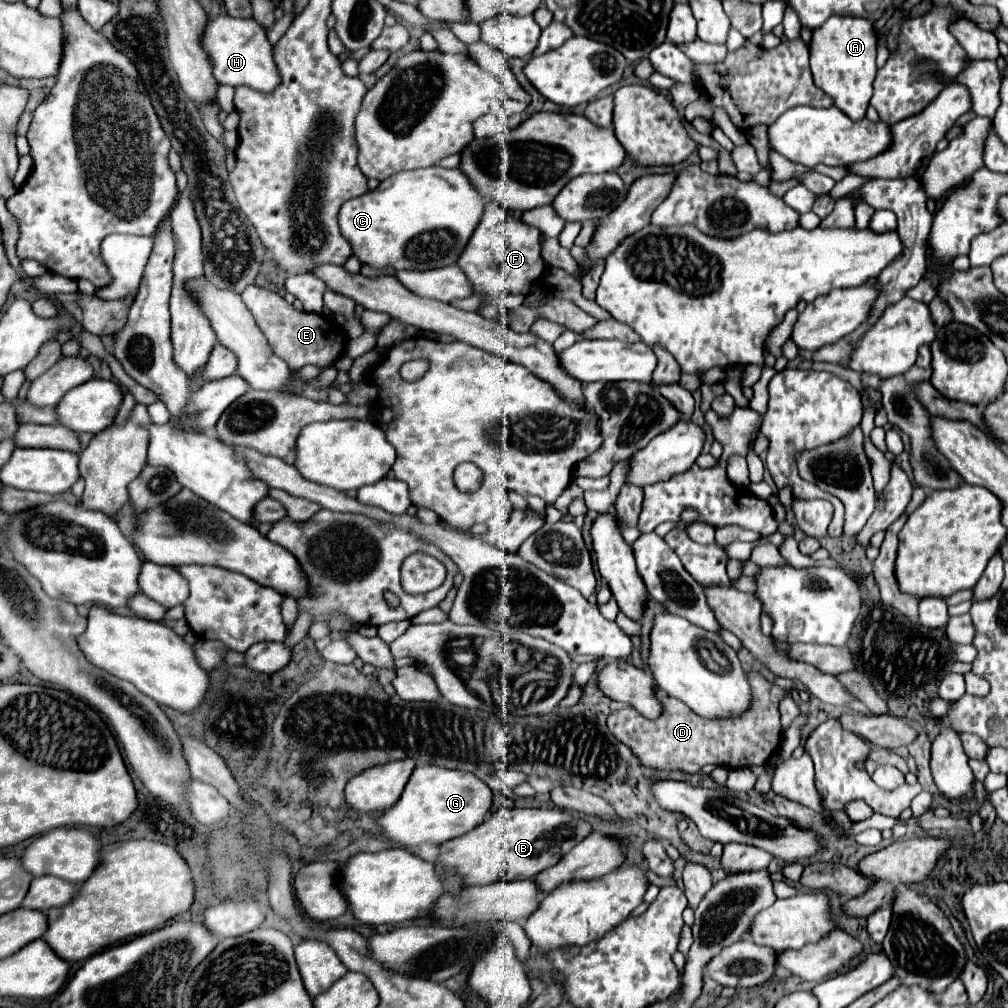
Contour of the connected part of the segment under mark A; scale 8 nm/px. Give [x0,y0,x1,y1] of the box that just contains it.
[810,16,876,122]

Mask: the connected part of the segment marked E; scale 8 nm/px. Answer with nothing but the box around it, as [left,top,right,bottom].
[242,284,348,372]

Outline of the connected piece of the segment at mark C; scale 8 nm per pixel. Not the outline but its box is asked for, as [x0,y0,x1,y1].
[338,166,484,272]

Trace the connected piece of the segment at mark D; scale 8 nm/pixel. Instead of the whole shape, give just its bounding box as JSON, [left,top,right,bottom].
[606,672,784,774]

